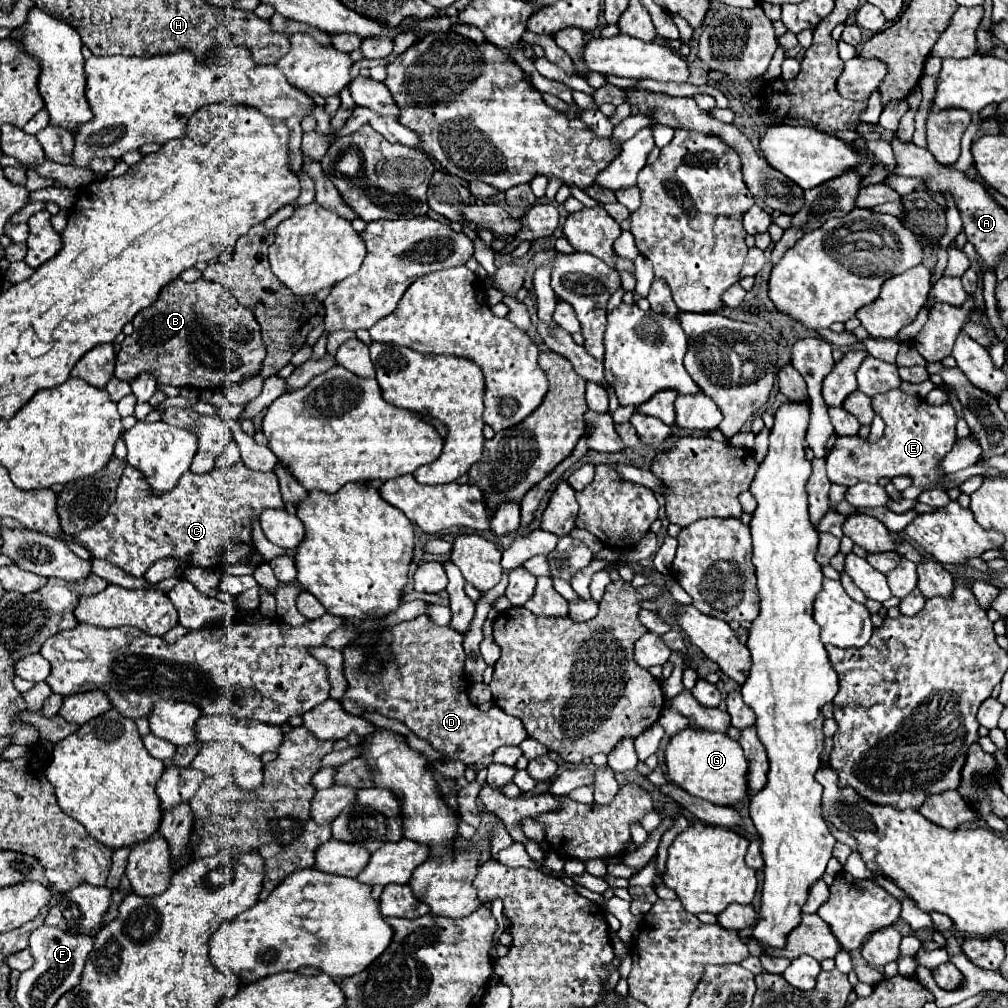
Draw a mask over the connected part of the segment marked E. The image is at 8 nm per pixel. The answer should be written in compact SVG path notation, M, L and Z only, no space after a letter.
M892 389L888 393L882 393L882 395L876 395L872 397L872 409L874 413L878 413L884 423L886 423L886 431L884 431L884 437L878 441L878 443L870 443L868 439L858 439L856 435L854 437L838 437L836 439L836 445L832 449L832 453L826 457L826 469L828 469L828 479L832 483L838 483L838 485L846 485L846 487L852 487L860 481L866 481L866 483L878 483L880 477L896 477L896 475L904 475L908 473L912 479L914 479L914 485L916 487L924 487L928 483L938 483L938 479L942 477L938 473L940 469L940 461L944 459L944 455L952 449L952 445L956 443L956 413L952 409L950 403L944 403L944 405L930 405L926 403L924 399L920 397L914 397L914 395L906 395L904 391L900 389Z

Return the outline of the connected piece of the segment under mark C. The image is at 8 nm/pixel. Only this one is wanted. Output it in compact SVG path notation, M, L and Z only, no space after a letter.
M242 461L228 469L214 469L212 473L204 475L192 475L190 471L182 475L180 485L176 485L168 495L148 495L148 485L144 483L144 477L134 469L126 467L120 479L120 485L116 489L116 501L110 505L108 515L98 521L96 525L84 529L78 537L78 541L92 553L96 559L106 559L112 565L122 567L126 573L134 577L142 577L150 565L154 565L158 559L164 557L178 557L184 561L190 561L194 567L212 569L216 565L234 565L246 557L250 557L256 547L252 539L252 521L258 519L260 511L268 507L284 507L278 477L270 473L258 473L248 467L244 467Z

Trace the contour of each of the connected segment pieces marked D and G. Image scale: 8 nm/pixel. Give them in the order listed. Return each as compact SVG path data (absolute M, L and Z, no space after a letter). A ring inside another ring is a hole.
M418 615L412 621L386 627L378 639L380 641L372 647L344 649L344 677L348 689L340 705L346 713L362 717L366 711L378 711L390 719L398 719L436 751L442 751L450 759L460 759L464 765L478 763L498 747L518 745L528 737L522 721L504 713L498 705L492 705L486 713L470 705L470 681L464 673L464 637L460 633L434 625L426 615ZM376 655L384 661L382 669L376 673L364 671L366 661Z
M686 727L668 741L664 761L668 779L694 797L712 801L716 805L730 805L748 797L744 779L748 763L744 759L744 753L740 751L740 745L726 733Z

